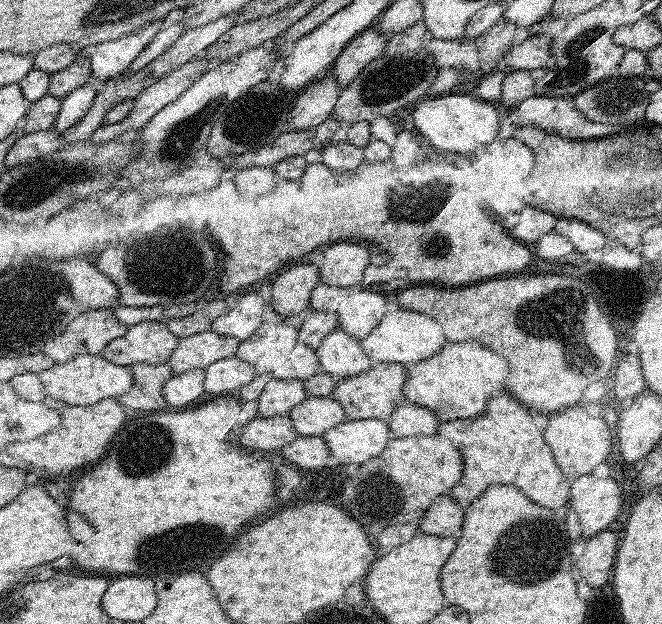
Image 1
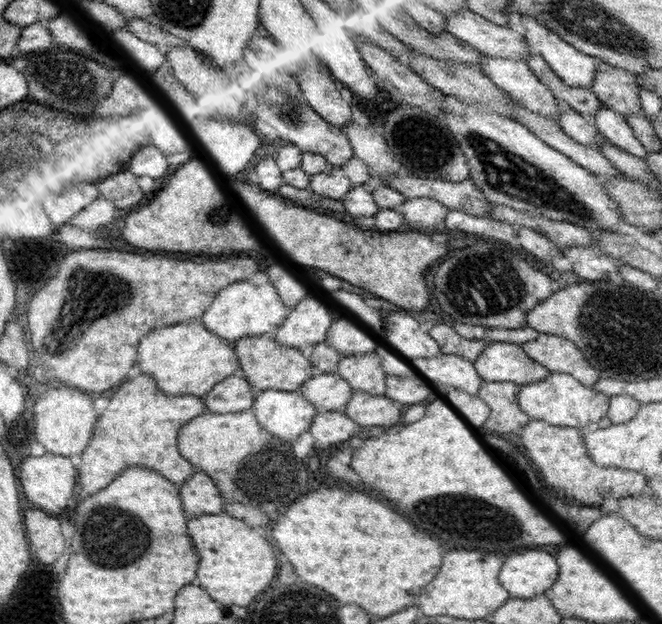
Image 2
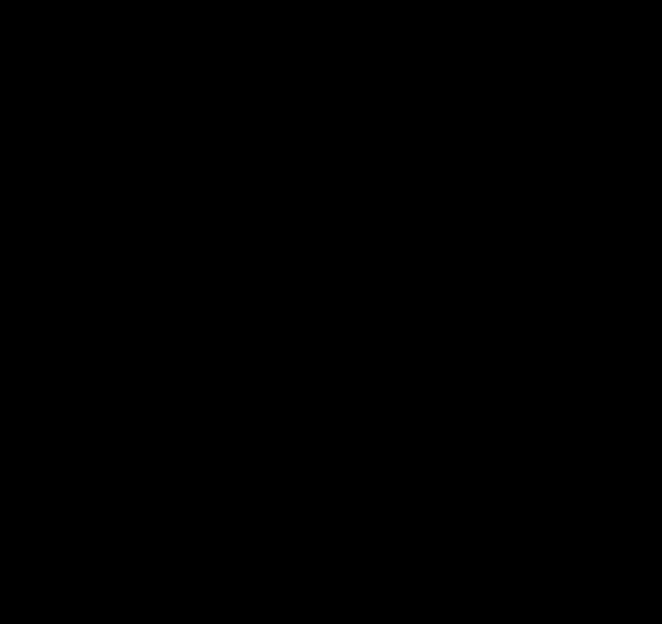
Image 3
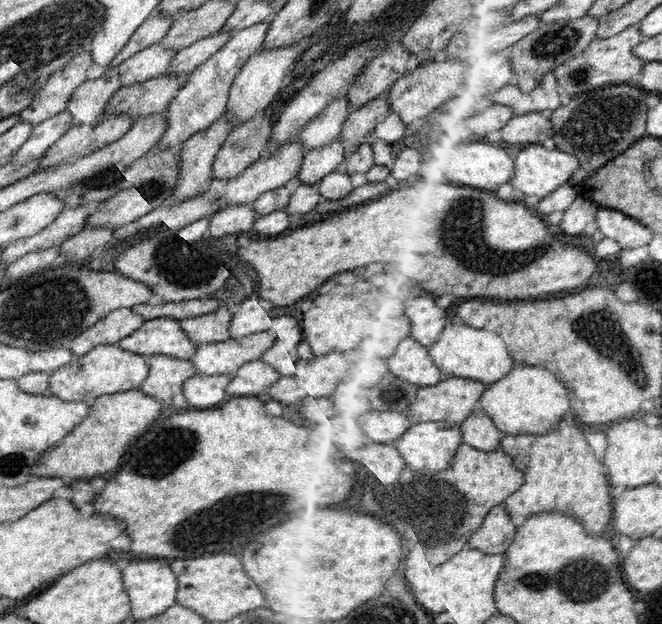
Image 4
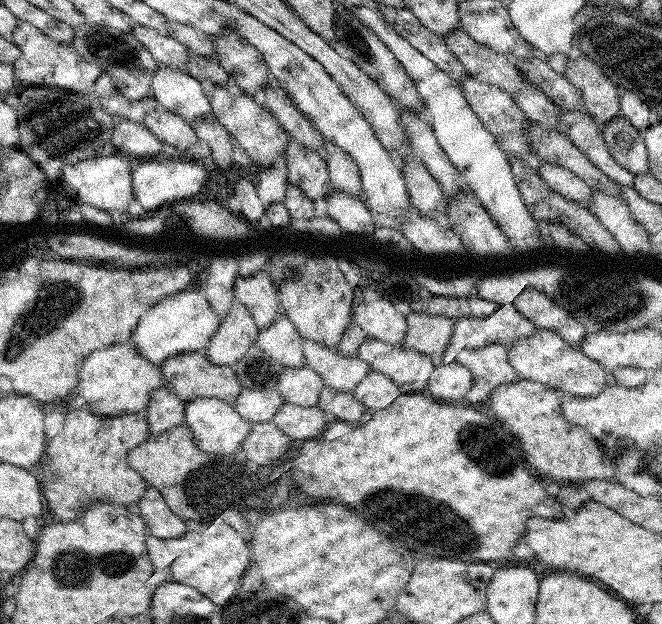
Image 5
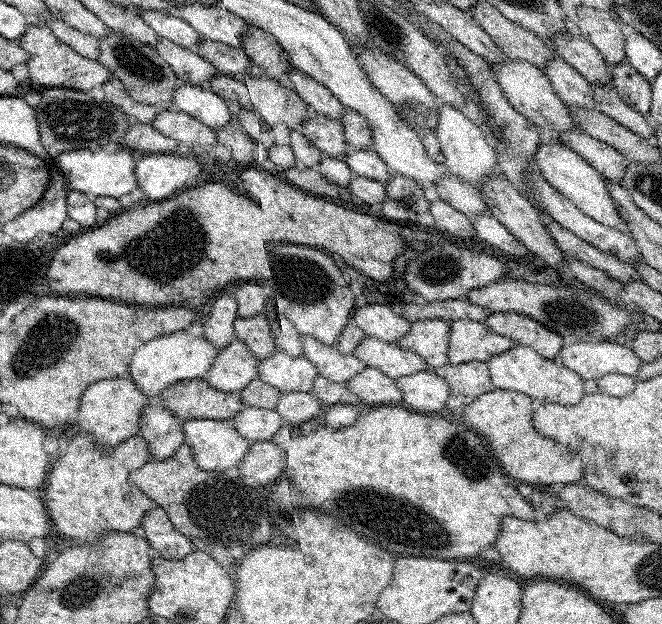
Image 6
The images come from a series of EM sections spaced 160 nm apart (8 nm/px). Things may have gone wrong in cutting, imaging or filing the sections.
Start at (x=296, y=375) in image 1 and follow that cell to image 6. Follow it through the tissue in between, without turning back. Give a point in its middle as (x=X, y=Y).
(x=281, y=370)

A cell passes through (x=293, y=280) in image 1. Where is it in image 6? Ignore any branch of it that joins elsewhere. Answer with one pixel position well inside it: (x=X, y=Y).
(x=306, y=286)

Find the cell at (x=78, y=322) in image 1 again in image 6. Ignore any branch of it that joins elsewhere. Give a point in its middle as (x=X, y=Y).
(x=522, y=330)

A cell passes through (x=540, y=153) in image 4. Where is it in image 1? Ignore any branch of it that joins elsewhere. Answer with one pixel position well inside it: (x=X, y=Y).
(x=494, y=164)

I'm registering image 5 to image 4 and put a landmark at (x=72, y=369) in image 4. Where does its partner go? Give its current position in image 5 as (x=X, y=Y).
(x=592, y=359)

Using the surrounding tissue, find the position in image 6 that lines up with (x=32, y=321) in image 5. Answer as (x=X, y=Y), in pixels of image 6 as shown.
(x=44, y=348)

